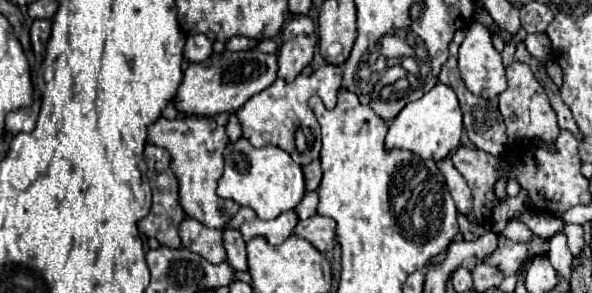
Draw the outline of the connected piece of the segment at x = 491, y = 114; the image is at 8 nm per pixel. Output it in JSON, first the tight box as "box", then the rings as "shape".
{"box":[438,43,506,157],"shape":[[[452,43],[450,45],[450,57],[446,61],[446,65],[442,67],[438,79],[440,83],[448,85],[450,89],[454,89],[454,93],[458,95],[458,101],[460,101],[460,107],[462,107],[462,113],[464,113],[464,127],[466,127],[466,133],[468,133],[468,139],[470,143],[476,147],[476,149],[482,149],[494,157],[500,157],[500,153],[504,151],[506,147],[506,125],[504,125],[504,119],[502,119],[502,113],[498,111],[498,107],[494,103],[490,103],[488,99],[484,97],[476,97],[472,95],[464,81],[460,79],[458,75],[458,63],[456,63],[456,55],[458,55],[458,45]]]}

